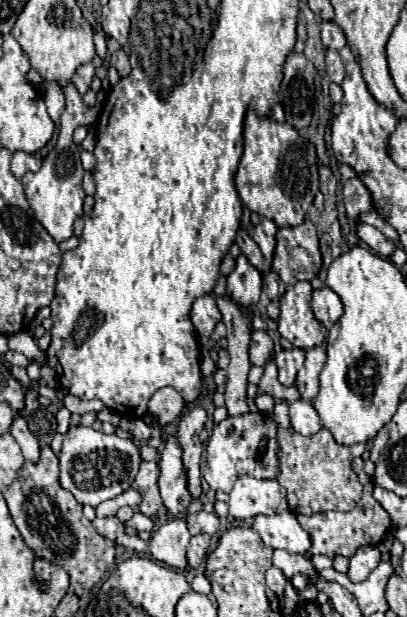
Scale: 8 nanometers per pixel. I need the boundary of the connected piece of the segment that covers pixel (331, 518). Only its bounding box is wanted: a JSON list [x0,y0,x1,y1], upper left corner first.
[297,458,391,558]

